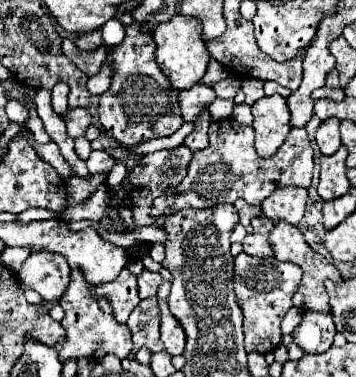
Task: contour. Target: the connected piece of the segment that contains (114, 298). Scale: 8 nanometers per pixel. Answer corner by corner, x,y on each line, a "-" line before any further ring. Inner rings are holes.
127,267
121,271
121,275
115,281
105,283
105,285
97,285
97,287
93,287
93,291
95,291
95,295
105,297
111,303
115,319
119,323
125,323
127,317
129,317
129,313
139,303
137,277

